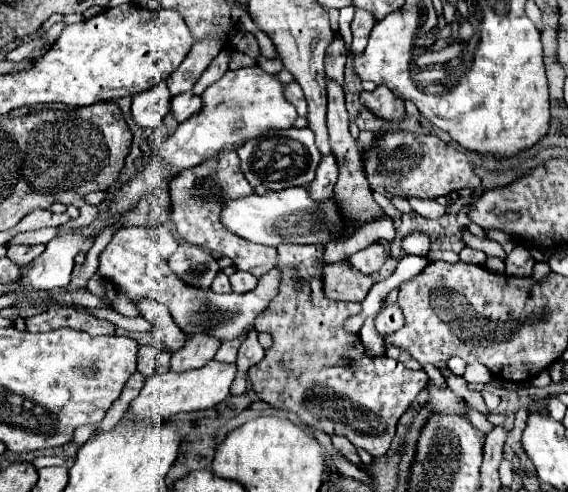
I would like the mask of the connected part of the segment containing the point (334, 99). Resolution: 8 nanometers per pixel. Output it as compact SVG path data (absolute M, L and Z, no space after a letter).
M326 77L326 81L328 81L328 87L326 87L326 89L328 89L328 133L330 133L332 153L334 153L336 161L338 161L338 171L340 171L338 183L336 183L336 187L334 187L334 197L338 197L338 205L342 205L342 213L346 213L346 217L350 217L350 221L358 221L358 227L362 227L362 225L366 225L366 223L370 223L370 221L380 219L380 217L384 215L384 209L374 201L372 191L370 191L370 187L368 187L368 181L366 181L366 177L364 177L364 173L362 173L360 147L358 147L358 141L352 139L352 135L350 135L350 131L348 131L348 113L346 113L346 105L344 105L344 89L342 89L336 81L330 81L328 77Z

